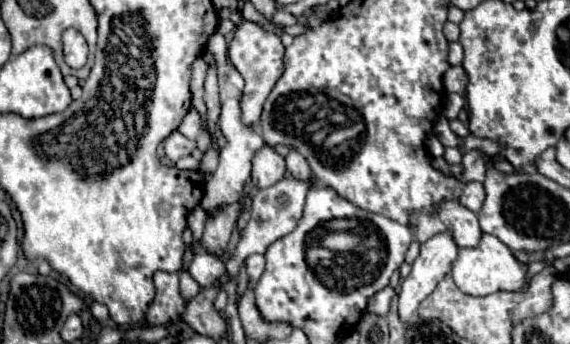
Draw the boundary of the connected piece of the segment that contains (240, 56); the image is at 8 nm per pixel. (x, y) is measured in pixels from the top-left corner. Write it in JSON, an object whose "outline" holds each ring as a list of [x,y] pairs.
{"outline":[[[241,17],[241,21],[235,27],[233,41],[229,43],[229,61],[241,71],[241,75],[245,79],[245,95],[241,101],[245,123],[249,123],[249,125],[259,123],[263,103],[265,103],[267,95],[271,93],[271,89],[275,87],[277,79],[285,71],[283,57],[285,57],[285,45],[281,43],[281,37],[277,33],[269,33],[259,23]]]}

